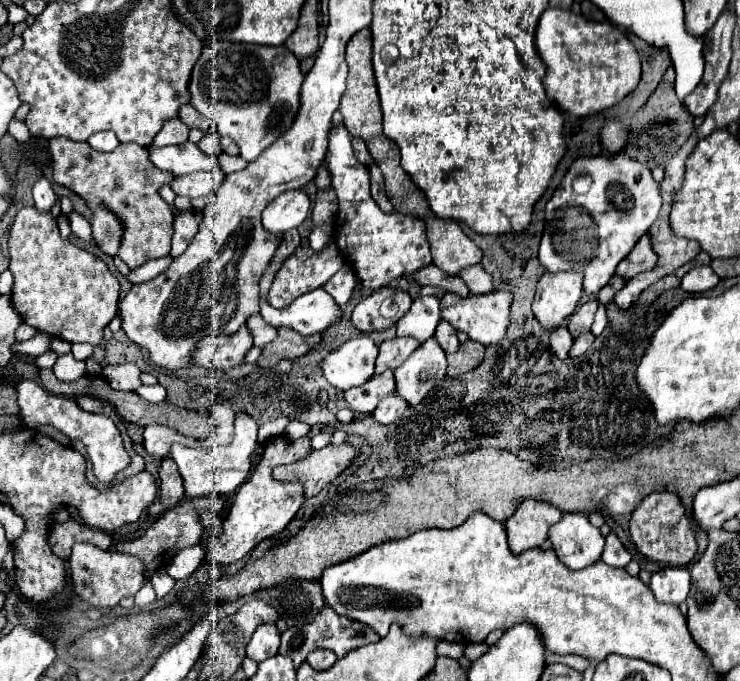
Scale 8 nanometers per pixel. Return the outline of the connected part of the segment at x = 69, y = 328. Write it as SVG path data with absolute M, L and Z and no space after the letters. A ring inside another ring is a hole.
M36 208L18 210L14 224L10 228L8 258L10 258L8 268L14 274L12 302L26 324L54 338L62 338L66 342L88 342L92 346L102 342L104 328L118 314L120 284L96 254L78 248L70 240L60 238L58 224L52 218L52 214L40 214Z

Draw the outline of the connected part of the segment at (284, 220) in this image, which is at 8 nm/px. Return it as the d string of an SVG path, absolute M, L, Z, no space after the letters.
M286 190L274 198L262 212L262 224L270 232L288 232L298 228L310 210L310 196L306 190Z

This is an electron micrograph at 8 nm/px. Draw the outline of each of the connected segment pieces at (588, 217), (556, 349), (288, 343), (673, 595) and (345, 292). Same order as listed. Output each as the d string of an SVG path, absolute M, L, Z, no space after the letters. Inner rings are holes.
M622 152L610 156L610 154L600 154L600 156L587 156L576 159L568 172L564 174L560 186L554 190L552 198L546 204L546 226L538 250L538 260L544 266L546 272L580 272L584 274L584 292L592 298L600 292L600 288L614 276L616 266L620 260L624 260L638 238L650 230L654 220L658 218L658 212L662 208L662 194L660 194L660 184L652 178L650 170L642 166L640 162L624 156ZM578 174L590 174L592 176L592 186L584 196L576 196L572 192L572 178Z
M556 328L554 332L550 332L550 346L552 352L560 358L560 360L568 360L570 358L570 348L574 344L574 338L570 336L568 328Z
M278 328L278 338L264 346L264 354L258 360L260 366L272 366L284 358L294 360L304 356L308 350L318 348L322 336L302 336L298 332L290 332L290 328Z
M664 568L652 574L650 590L660 604L680 604L690 590L690 572L686 568Z
M343 267L322 288L326 288L326 292L338 302L338 306L344 306L352 296L354 284L356 284L354 271L348 267Z

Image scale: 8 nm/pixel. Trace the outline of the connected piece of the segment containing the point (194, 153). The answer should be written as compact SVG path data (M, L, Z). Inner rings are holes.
M194 142L166 148L150 148L150 160L160 170L172 172L176 176L192 174L198 170L212 170L216 166L216 160L206 156Z

